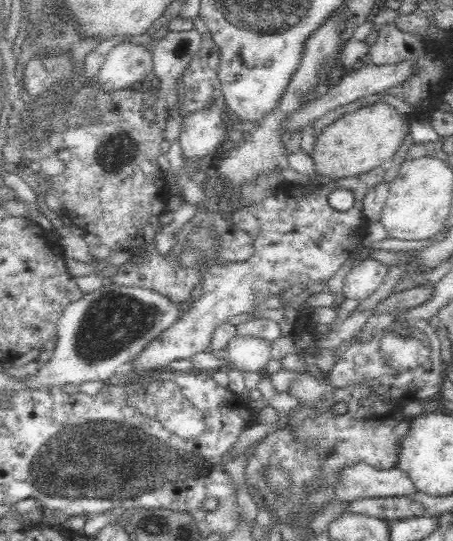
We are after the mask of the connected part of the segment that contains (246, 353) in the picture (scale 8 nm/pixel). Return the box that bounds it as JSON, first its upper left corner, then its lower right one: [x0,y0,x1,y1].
[225,336,271,373]

